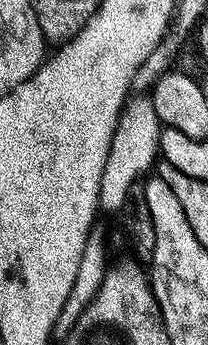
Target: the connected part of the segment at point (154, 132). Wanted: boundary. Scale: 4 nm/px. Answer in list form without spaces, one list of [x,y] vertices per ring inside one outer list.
[[[129,97],[112,137],[112,147],[106,156],[106,168],[102,168],[100,203],[98,205],[101,211],[123,211],[124,205],[128,203],[128,199],[133,193],[132,185],[136,181],[139,183],[149,173],[147,170],[152,165],[152,169],[157,165],[158,155],[160,154],[161,129],[158,116],[152,107],[151,97]]]

